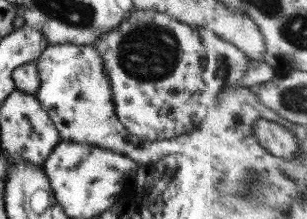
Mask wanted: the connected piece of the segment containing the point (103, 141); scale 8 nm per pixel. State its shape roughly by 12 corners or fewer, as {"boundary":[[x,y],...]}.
{"boundary":[[48,44],[34,96],[61,141],[138,166],[182,152],[119,122],[92,45]]}

